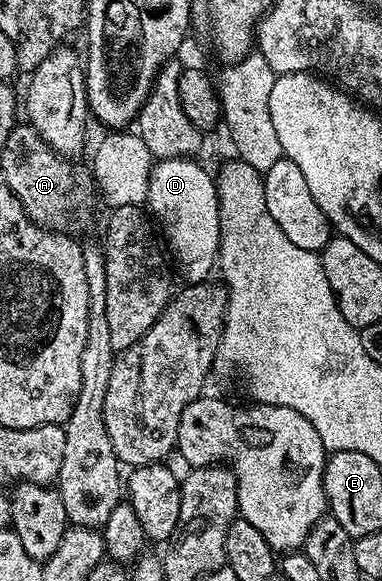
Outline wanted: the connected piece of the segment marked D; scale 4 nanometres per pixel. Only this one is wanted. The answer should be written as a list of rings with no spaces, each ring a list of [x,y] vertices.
[[[189,157],[182,159],[158,160],[151,170],[150,183],[147,186],[146,202],[150,212],[161,221],[167,241],[173,251],[172,258],[176,259],[179,271],[186,284],[206,282],[211,271],[214,272],[218,262],[220,243],[220,213],[219,213],[219,192],[215,187],[214,176],[211,176]]]

